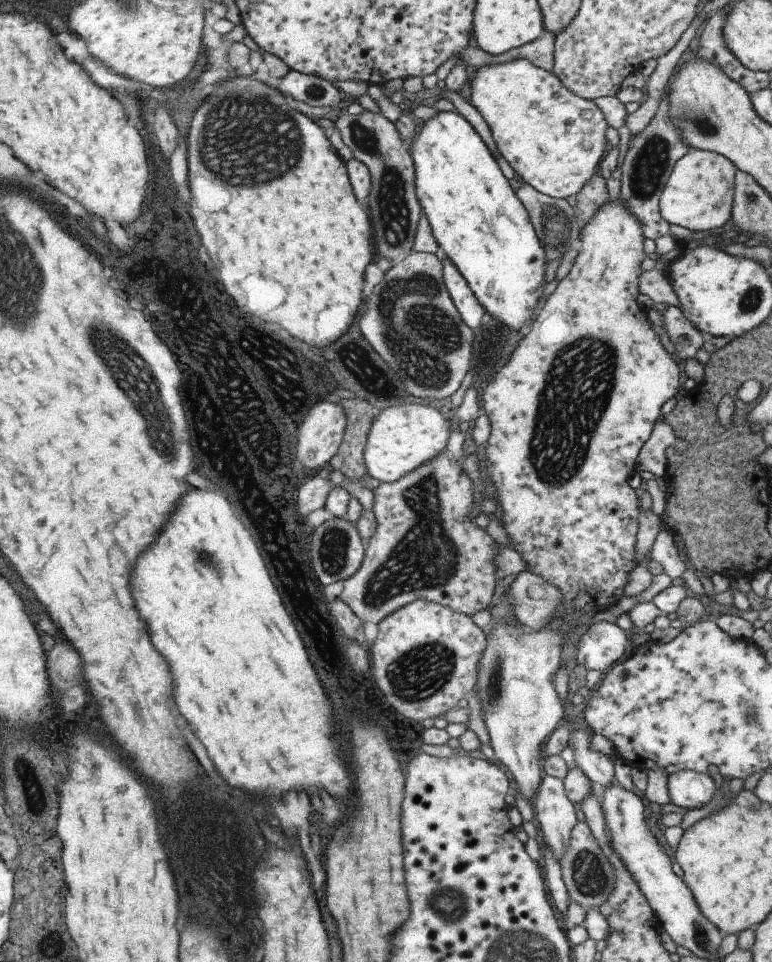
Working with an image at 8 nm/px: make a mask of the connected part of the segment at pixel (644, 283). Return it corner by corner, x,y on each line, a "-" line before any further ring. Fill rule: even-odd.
659,269
642,271
638,278
638,288
641,294
645,294
655,307
673,305
679,307
680,302
673,292
672,286
666,274

